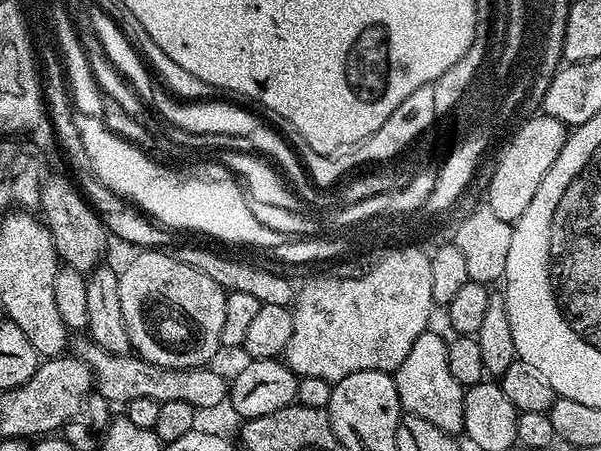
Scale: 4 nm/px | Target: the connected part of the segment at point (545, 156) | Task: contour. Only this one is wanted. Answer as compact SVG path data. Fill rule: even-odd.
M545 112L526 120L514 146L510 147L502 166L496 170L494 186L484 196L485 205L490 206L500 220L513 224L520 216L524 216L528 204L532 204L532 196L536 196L540 188L540 180L544 180L548 168L552 168L556 156L560 156L567 137L567 126Z

